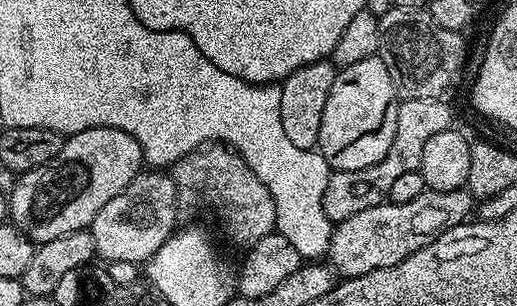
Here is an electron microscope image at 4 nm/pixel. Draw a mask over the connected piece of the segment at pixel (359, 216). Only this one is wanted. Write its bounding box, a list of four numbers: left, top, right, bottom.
[326,189,474,279]

